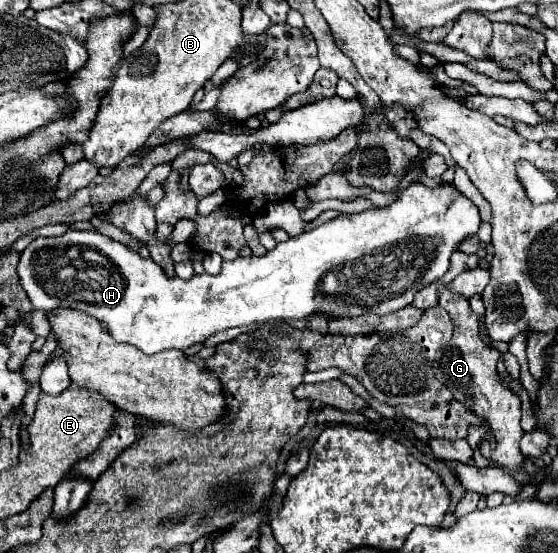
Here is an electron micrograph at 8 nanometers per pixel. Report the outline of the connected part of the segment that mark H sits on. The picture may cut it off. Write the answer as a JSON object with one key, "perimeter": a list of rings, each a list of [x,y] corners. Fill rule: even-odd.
{"perimeter":[[[414,181],[388,207],[366,209],[352,215],[338,215],[336,219],[330,219],[316,229],[278,243],[264,257],[252,255],[224,261],[222,271],[216,277],[202,273],[194,275],[188,281],[182,281],[180,277],[168,279],[152,259],[142,259],[126,245],[98,231],[72,229],[68,229],[62,237],[34,239],[20,253],[18,275],[34,309],[42,309],[46,315],[58,307],[80,309],[102,321],[116,341],[132,343],[144,353],[154,355],[166,349],[184,351],[194,343],[204,343],[206,337],[218,331],[238,325],[264,323],[268,319],[290,321],[306,319],[316,313],[324,313],[334,319],[360,317],[366,313],[394,313],[410,305],[420,289],[434,283],[448,271],[452,251],[456,251],[464,239],[476,235],[480,223],[482,221],[478,215],[478,207],[452,183],[442,183],[440,187],[430,189],[420,181]],[[328,273],[334,273],[338,281],[342,279],[340,295],[330,295],[324,289],[324,277]]]}

